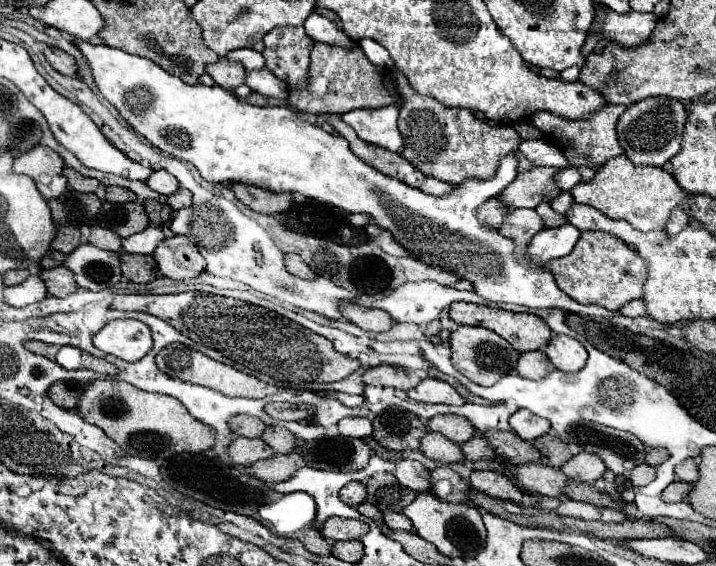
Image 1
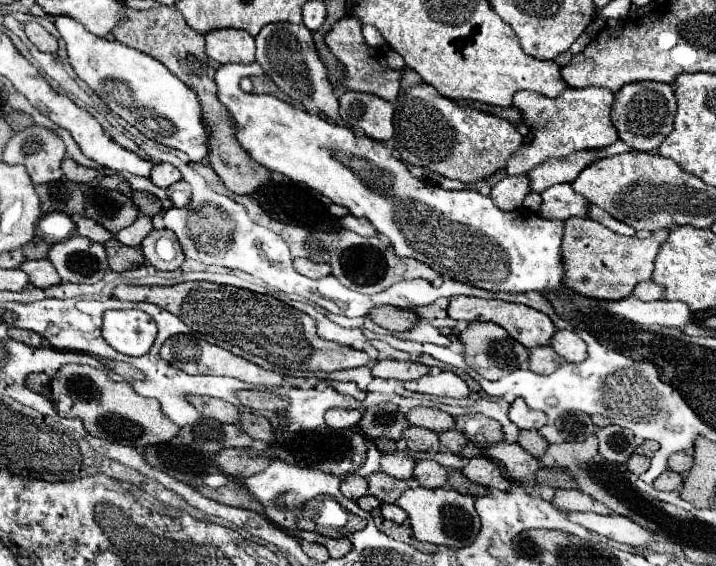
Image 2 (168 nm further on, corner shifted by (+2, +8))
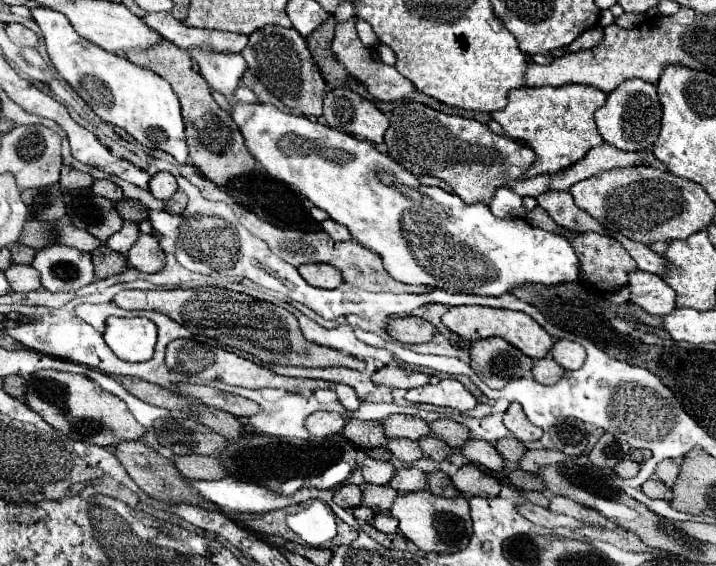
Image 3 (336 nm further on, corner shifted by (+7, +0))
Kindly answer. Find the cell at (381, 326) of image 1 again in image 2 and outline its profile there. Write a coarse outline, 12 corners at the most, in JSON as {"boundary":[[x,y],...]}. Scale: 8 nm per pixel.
{"boundary":[[377,306],[369,318],[391,332],[413,328],[419,318],[411,310]]}

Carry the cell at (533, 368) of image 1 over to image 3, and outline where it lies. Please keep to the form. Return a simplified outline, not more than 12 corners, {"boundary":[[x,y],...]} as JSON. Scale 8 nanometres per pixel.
{"boundary":[[550,356],[534,360],[540,384],[556,384],[566,370]]}

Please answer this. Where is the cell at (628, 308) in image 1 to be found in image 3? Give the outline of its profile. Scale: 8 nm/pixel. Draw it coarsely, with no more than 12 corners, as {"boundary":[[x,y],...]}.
{"boundary":[[630,272],[630,302],[654,316],[676,310],[676,292],[652,272]]}

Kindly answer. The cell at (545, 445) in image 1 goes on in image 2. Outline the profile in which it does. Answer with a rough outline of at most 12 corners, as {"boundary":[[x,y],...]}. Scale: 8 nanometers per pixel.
{"boundary":[[537,430],[519,432],[519,446],[535,458],[545,454],[549,442]]}

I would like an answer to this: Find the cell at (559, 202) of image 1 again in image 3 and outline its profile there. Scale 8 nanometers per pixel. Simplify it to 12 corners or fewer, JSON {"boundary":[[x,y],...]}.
{"boundary":[[544,192],[536,202],[562,228],[608,230],[580,210],[570,192]]}

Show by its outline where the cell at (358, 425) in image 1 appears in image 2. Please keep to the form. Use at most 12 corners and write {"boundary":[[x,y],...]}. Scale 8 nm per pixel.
{"boundary":[[333,408],[325,422],[333,430],[355,428],[359,410]]}

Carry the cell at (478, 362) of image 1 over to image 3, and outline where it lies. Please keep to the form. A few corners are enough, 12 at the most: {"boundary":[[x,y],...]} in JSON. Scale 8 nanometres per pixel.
{"boundary":[[502,338],[476,340],[470,366],[490,388],[532,372]]}

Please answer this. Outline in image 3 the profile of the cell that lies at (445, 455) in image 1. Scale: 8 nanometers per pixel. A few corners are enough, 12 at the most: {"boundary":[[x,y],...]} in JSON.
{"boundary":[[394,438],[386,444],[406,464],[424,458],[418,442]]}

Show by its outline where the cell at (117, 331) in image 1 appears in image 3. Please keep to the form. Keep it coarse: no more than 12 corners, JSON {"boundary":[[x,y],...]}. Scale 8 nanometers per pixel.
{"boundary":[[106,320],[104,340],[126,362],[150,360],[156,324]]}

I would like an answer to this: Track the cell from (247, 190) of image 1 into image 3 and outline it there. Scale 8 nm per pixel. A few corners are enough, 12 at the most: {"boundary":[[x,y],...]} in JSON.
{"boundary":[[186,50],[128,52],[170,82],[194,166],[224,186],[254,170],[236,122]]}

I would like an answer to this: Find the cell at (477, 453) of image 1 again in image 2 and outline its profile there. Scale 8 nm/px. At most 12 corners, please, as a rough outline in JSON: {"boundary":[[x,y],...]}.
{"boundary":[[459,430],[441,432],[441,450],[461,454],[469,444]]}

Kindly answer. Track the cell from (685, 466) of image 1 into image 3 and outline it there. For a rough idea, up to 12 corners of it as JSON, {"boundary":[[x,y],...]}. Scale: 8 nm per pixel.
{"boundary":[[662,460],[654,470],[656,478],[668,488],[678,478],[680,464]]}

